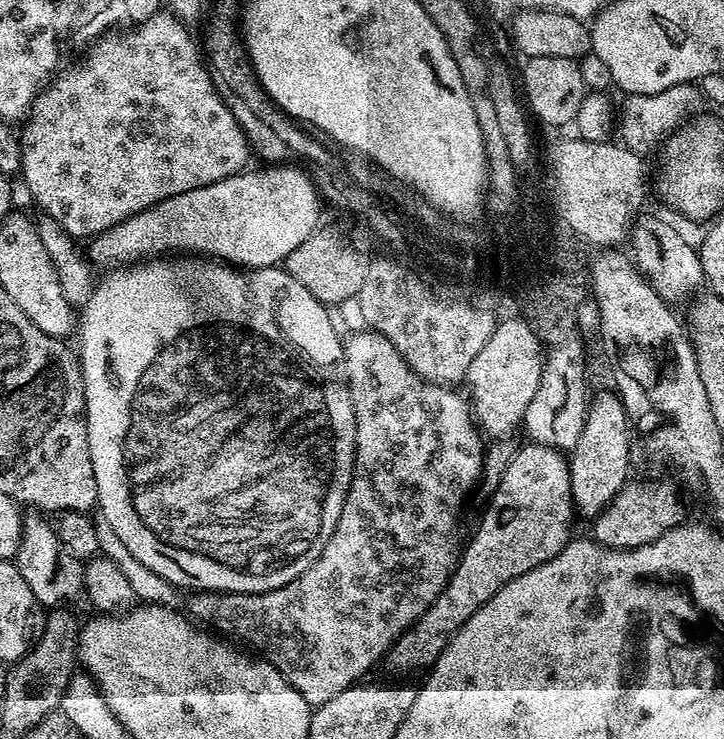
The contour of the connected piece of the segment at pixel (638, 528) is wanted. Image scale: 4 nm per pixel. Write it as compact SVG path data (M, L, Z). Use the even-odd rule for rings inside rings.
M632 482L605 509L604 515L596 522L595 535L609 548L637 548L662 538L662 534L666 534L677 524L685 523L685 520L684 504L676 500L674 485Z

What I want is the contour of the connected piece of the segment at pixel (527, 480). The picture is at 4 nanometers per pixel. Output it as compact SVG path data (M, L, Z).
M531 446L532 448L521 447L513 455L513 460L506 467L506 472L502 477L502 482L499 483L497 492L494 493L490 499L488 505L488 514L484 518L482 529L480 529L476 538L473 540L472 545L468 550L463 551L462 557L459 559L458 565L455 567L451 580L448 581L447 587L444 588L444 593L428 607L428 610L424 617L420 621L414 624L410 631L406 632L404 636L397 641L395 647L386 657L386 664L389 664L396 672L416 672L419 668L425 668L425 670L431 669L440 655L444 653L444 647L448 645L448 641L456 635L456 631L459 630L463 624L471 618L478 611L479 608L486 602L490 602L490 598L494 598L494 594L498 594L498 590L502 590L502 586L506 586L506 582L510 582L514 578L518 578L534 570L536 566L542 566L546 562L550 562L550 558L554 558L554 554L561 552L568 544L568 541L573 539L574 532L572 532L572 516L574 517L574 503L572 498L572 469L570 467L570 460L567 460L565 453L558 448L549 448L547 446Z

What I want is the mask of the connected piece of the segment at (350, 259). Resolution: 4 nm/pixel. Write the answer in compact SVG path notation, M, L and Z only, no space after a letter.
M321 231L315 238L302 242L287 256L284 267L296 280L311 290L329 306L339 306L348 299L359 297L373 259L366 252L357 252L350 244L340 244L338 237Z

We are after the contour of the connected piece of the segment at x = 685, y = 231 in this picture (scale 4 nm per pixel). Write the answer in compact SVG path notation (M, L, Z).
M673 205L650 208L637 217L630 242L634 244L643 275L652 288L669 304L677 304L688 299L706 280L698 249L702 226L699 221L682 215Z

